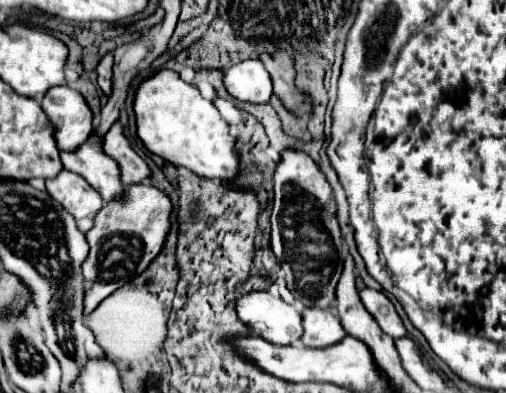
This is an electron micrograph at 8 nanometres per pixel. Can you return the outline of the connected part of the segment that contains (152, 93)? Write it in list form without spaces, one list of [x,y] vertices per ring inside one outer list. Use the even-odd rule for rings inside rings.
[[[160,70],[154,76],[142,80],[134,96],[134,114],[136,114],[136,126],[138,126],[136,132],[152,154],[172,162],[174,166],[184,166],[190,172],[210,180],[232,180],[238,174],[238,158],[234,156],[236,138],[230,134],[228,122],[220,116],[216,106],[210,100],[206,100],[196,86],[184,82],[178,76],[178,72]]]

